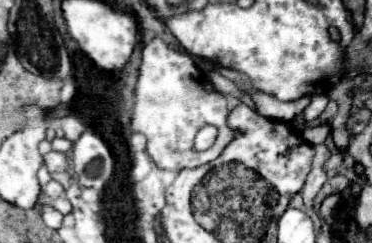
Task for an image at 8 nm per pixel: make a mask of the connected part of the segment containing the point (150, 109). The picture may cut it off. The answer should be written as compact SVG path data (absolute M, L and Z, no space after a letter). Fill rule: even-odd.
M155 37L143 47L143 61L139 79L135 85L135 107L131 117L131 129L147 137L147 153L161 167L169 171L181 171L187 167L199 167L223 151L223 145L231 141L231 129L227 127L227 99L225 95L205 89L203 75L195 67L191 55L171 49L163 39ZM205 125L219 125L219 135L213 147L207 151L195 151L195 129Z

